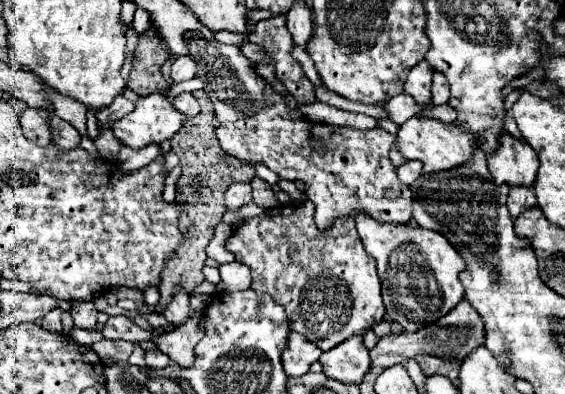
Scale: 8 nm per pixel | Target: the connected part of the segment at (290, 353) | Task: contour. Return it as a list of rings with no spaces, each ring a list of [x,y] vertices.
[[[294,333],[288,337],[288,347],[282,355],[282,365],[284,365],[284,373],[288,377],[300,377],[304,373],[308,373],[310,365],[314,361],[318,361],[318,357],[322,355],[320,347],[316,347],[316,343],[304,339],[304,335]]]

